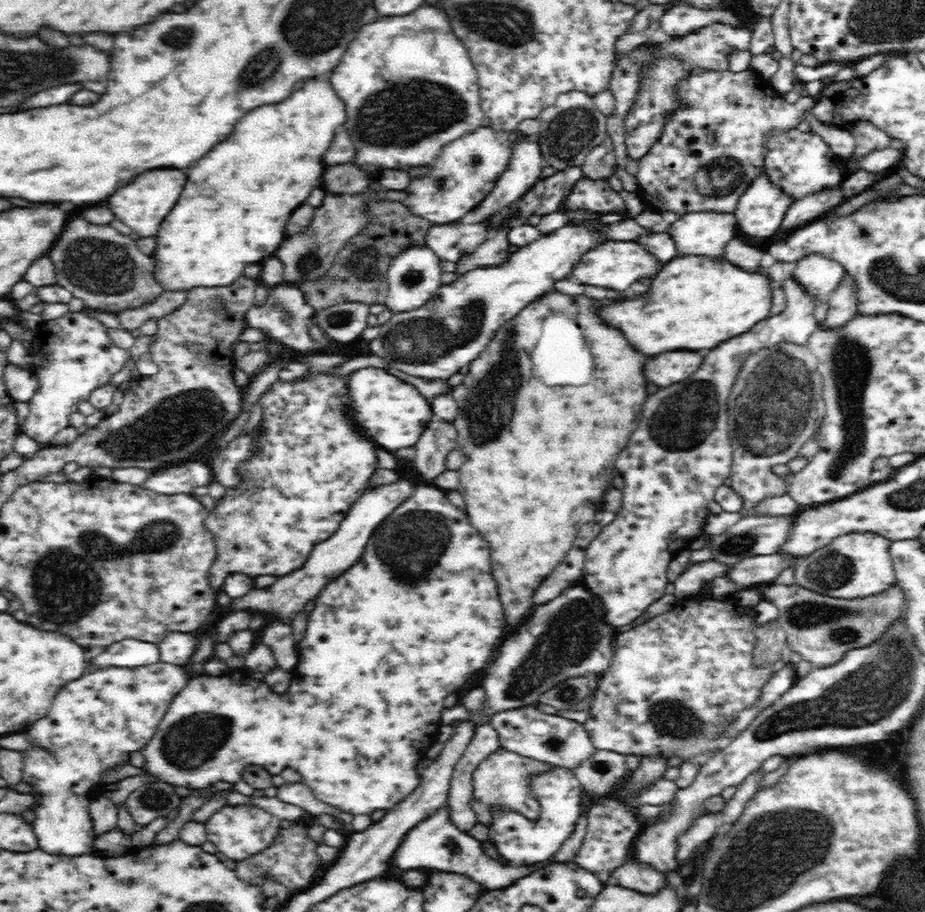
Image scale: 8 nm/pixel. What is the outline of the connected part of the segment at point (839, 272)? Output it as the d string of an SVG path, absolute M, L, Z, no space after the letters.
M818 251L802 254L786 268L791 284L800 288L800 292L814 301L815 306L830 301L849 276L847 268L838 258Z

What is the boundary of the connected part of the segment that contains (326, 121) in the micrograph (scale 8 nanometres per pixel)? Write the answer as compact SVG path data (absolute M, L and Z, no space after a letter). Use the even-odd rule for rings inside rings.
M302 84L302 88L306 90L296 90L296 94L292 94L292 98L288 102L280 102L280 106L262 106L260 110L252 110L252 114L248 114L248 118L244 118L244 122L240 122L240 126L236 126L236 130L220 144L214 146L196 166L188 168L188 182L184 186L182 198L178 200L178 204L170 210L170 214L164 218L160 230L156 232L155 242L156 250L150 254L150 259L154 260L154 278L160 284L161 291L170 293L190 293L194 289L202 289L208 287L222 287L232 284L238 277L243 275L244 267L250 263L262 264L264 260L274 256L280 249L280 246L287 237L287 222L294 208L308 198L310 192L319 187L321 177L326 170L322 164L322 154L324 150L330 146L330 140L336 132L336 126L340 126L344 122L344 108L340 106L340 100L336 98L336 94L330 90L330 84ZM202 196L208 198L208 202L198 202Z

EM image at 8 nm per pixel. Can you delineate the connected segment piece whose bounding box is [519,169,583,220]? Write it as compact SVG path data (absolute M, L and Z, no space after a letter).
M572 169L558 171L552 177L538 181L519 201L524 220L532 214L545 215L562 209L573 188L582 178L581 169Z

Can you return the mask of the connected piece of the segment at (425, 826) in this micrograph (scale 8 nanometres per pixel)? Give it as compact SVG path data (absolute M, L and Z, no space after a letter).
M440 809L428 820L422 821L416 830L408 836L408 842L404 842L404 850L400 850L400 858L396 858L396 866L404 870L414 870L414 868L434 868L434 871L441 873L452 873L466 876L478 883L485 891L500 890L512 886L520 878L524 878L532 872L546 867L552 860L548 858L546 862L530 866L504 866L497 857L484 853L480 840L475 835L466 835L454 828L448 821L448 809Z

